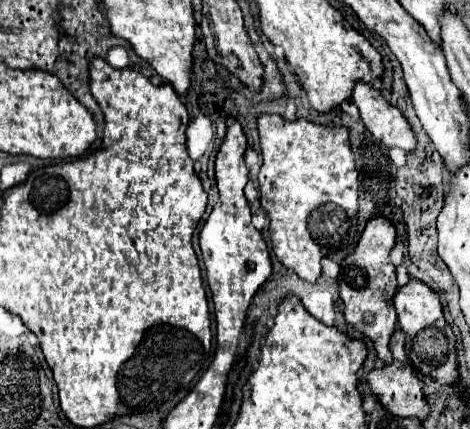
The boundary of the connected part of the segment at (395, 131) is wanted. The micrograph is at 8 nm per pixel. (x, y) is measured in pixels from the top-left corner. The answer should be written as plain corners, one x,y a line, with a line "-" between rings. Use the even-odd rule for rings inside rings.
356,82
352,102
360,110
360,118
366,130
374,138
382,140
388,148
398,146
406,152
416,148
416,138
410,130
410,124
406,122
402,112
380,94
380,90
366,82

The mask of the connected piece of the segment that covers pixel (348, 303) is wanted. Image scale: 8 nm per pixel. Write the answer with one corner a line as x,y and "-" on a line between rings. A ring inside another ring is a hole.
384,216
370,218
360,240
358,240
358,244
356,244
356,248
354,248
354,252
342,260
342,264
340,264
342,272
338,276
338,288
340,288
340,298
344,302
346,322
374,342
376,356
380,360
384,360
386,364
392,362
388,342
390,342
390,336
394,334
394,326
396,326
396,312
394,312
394,304
392,304
390,296
398,288
398,282
396,282
394,266
388,258
388,252
392,250
394,242
396,242
394,224
-
364,312
372,312
374,318
371,313
364,314
-
362,314
364,314
364,320
362,320

